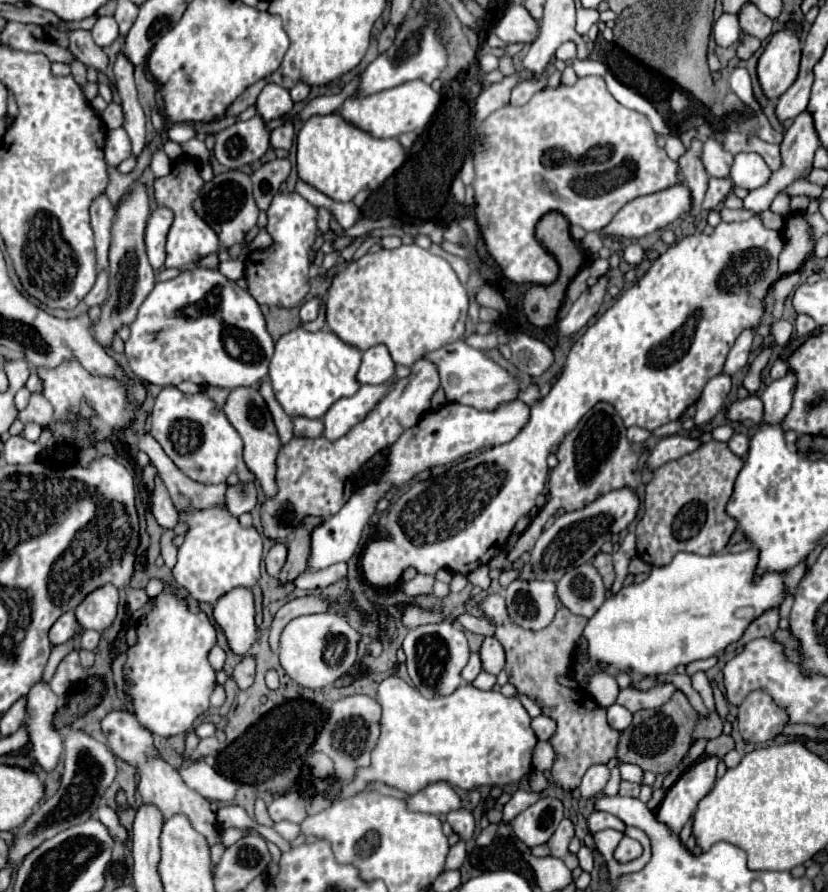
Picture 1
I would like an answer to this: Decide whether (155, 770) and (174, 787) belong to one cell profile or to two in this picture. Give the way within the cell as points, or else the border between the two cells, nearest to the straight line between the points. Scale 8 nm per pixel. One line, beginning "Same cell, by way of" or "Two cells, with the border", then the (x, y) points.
Same cell, by way of (164, 780)

